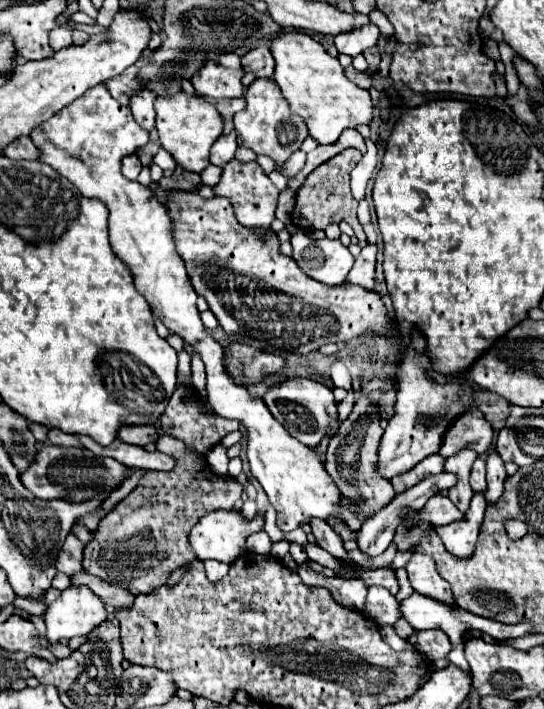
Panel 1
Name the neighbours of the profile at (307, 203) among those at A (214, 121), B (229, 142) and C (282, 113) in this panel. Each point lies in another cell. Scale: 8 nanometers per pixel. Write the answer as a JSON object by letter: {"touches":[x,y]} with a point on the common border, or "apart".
{"A":"apart","B":"apart","C":"apart"}

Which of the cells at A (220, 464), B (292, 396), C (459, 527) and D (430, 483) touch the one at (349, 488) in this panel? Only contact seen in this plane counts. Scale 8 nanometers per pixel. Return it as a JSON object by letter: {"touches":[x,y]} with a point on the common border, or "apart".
{"A":"apart","B":{"touches":[336,430]},"C":"apart","D":{"touches":[380,508]}}

